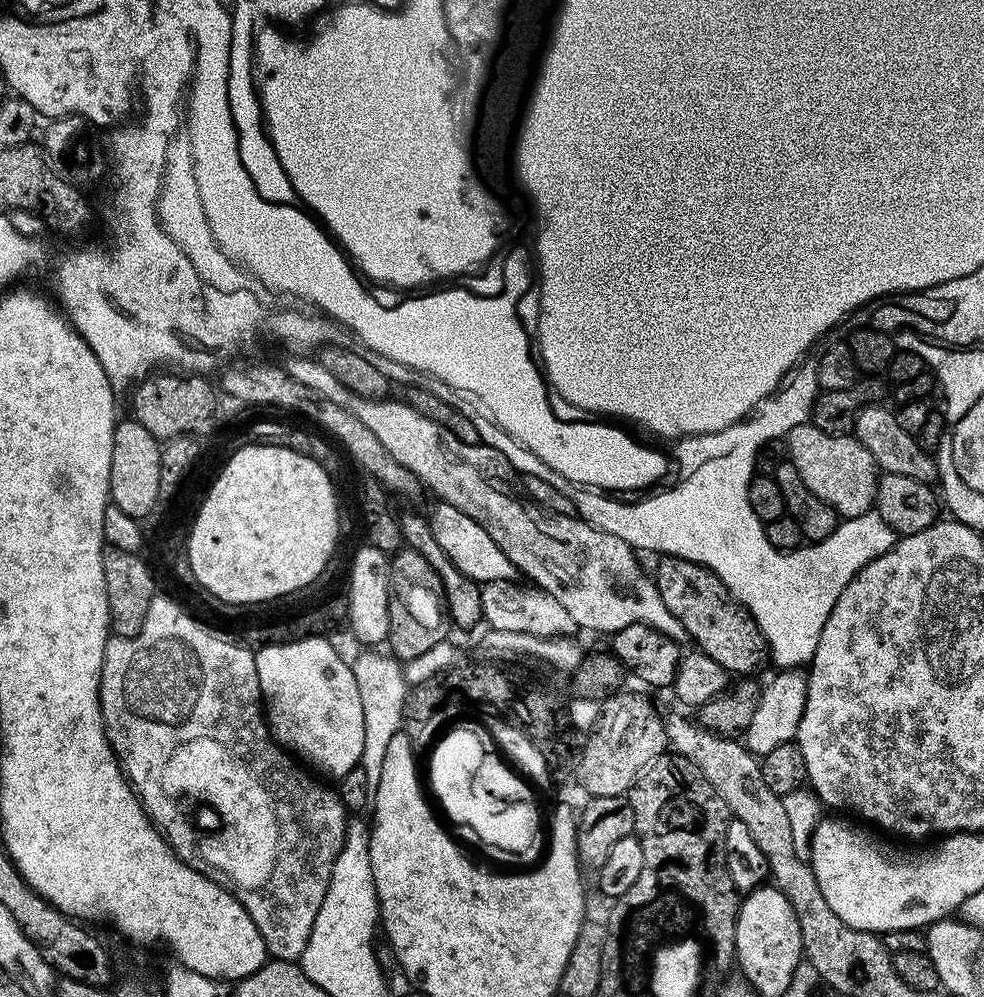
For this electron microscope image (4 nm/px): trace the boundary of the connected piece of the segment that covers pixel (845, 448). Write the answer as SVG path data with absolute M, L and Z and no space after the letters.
M810 422L802 426L794 426L786 437L788 443L787 459L798 470L802 482L822 502L830 505L834 511L844 518L861 516L873 511L876 502L876 482L878 469L870 450L858 442L855 435L826 434L826 430L818 430Z

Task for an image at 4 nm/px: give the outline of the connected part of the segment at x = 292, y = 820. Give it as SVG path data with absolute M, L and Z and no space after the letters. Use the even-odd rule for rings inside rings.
M275 739L270 741L270 748L270 768L264 788L274 805L284 804L284 816L279 820L276 865L272 876L261 888L241 888L238 899L250 918L254 918L254 926L258 926L262 942L266 942L269 957L296 962L303 957L314 930L314 918L318 918L318 910L322 910L322 898L326 898L334 862L350 827L350 813L340 801L335 787L319 784L306 769L295 764L297 761ZM281 848L288 848L288 852Z

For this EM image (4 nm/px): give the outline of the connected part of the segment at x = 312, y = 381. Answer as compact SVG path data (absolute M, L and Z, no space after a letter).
M304 354L292 358L292 361L286 364L286 369L295 380L302 382L302 386L314 390L322 399L342 406L347 412L353 412L358 422L362 422L362 426L367 426L370 434L374 434L374 438L378 438L378 442L382 442L382 446L390 450L390 458L406 466L406 470L417 476L427 491L429 488L434 495L440 496L436 498L443 503L454 506L462 510L462 514L474 518L474 522L478 522L478 526L482 526L482 530L486 530L486 534L494 538L494 542L504 551L506 558L514 562L517 573L524 575L525 572L536 583L533 585L537 589L549 592L554 598L558 598L558 602L562 602L562 606L566 606L566 614L574 618L577 629L589 628L592 632L611 634L631 624L645 624L666 634L671 640L680 642L685 639L682 622L678 622L678 618L674 618L674 614L666 610L649 573L647 576L640 569L640 564L636 561L637 553L632 545L622 538L596 528L583 518L549 514L531 499L519 500L514 493L507 492L502 485L495 484L484 473L483 466L472 457L473 445L454 438L454 434L450 434L446 426L430 422L430 418L418 414L418 410L411 408L403 399L358 396L346 386L342 386L342 382L338 382L338 378L334 378L334 374L330 374L330 370L326 370L326 366L320 363L319 359L309 358Z

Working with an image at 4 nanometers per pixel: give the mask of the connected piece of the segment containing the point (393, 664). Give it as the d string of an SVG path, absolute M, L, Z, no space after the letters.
M372 654L368 658L353 659L351 665L363 712L363 758L360 766L369 775L370 788L375 792L381 780L387 745L403 727L404 704L409 687L401 663L391 655Z

